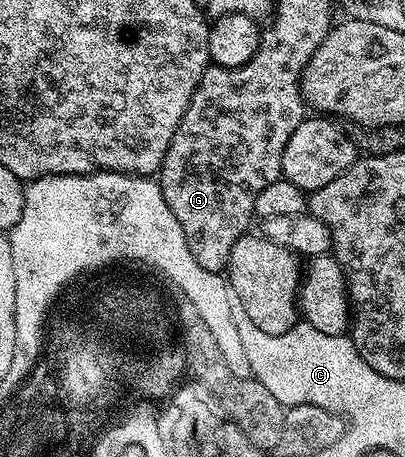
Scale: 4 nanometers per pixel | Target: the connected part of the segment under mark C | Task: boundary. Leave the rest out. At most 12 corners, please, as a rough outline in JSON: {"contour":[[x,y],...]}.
{"contour":[[236,319],[249,375],[281,405],[342,404],[370,384],[349,335]]}

